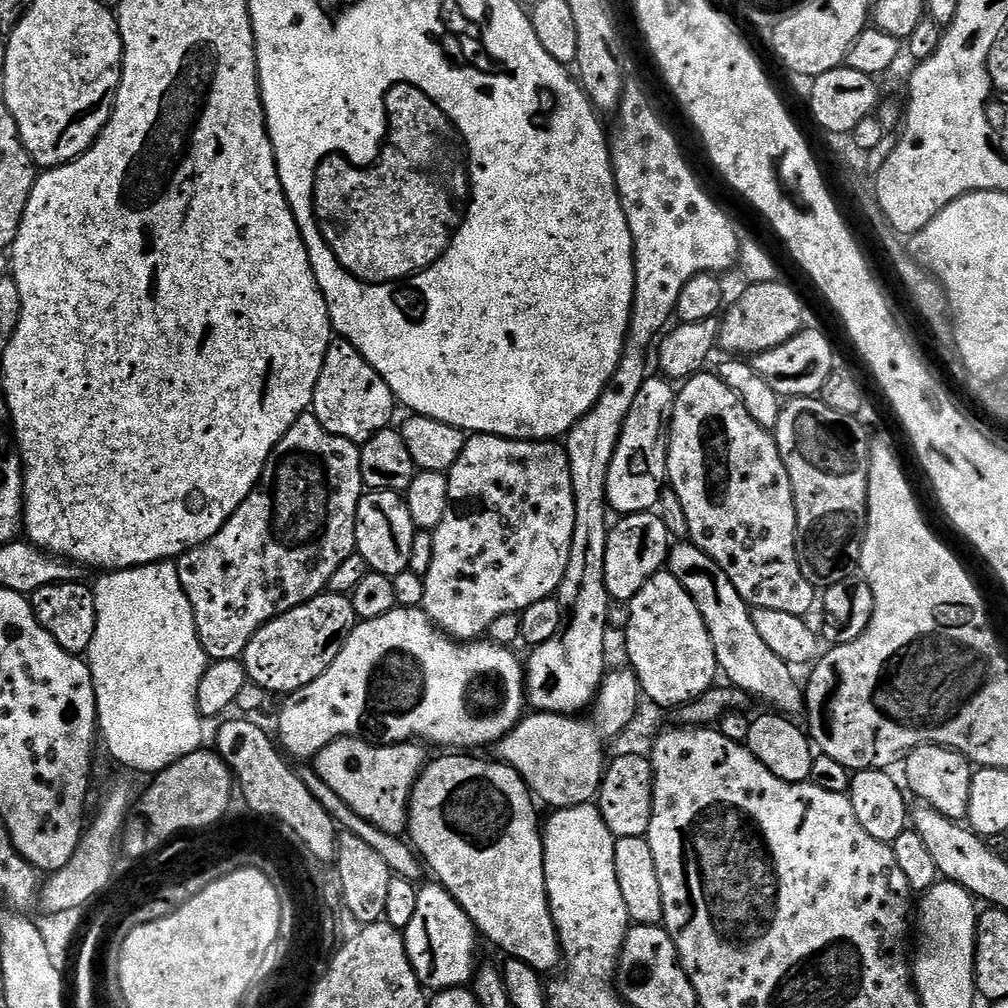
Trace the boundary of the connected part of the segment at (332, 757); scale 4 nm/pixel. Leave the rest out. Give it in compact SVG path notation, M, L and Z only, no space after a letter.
M341 738L330 742L314 757L314 767L354 812L386 834L403 837L408 830L408 802L426 763L425 745L373 742L368 738Z

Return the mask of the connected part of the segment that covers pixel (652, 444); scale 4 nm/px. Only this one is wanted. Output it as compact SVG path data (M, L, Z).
M652 374L646 382L642 382L642 390L638 390L638 398L634 406L630 406L630 414L626 414L626 426L622 426L618 446L610 462L610 474L606 474L606 498L613 513L629 516L635 512L653 511L659 505L668 479L668 431L672 425L676 394L673 381L663 375Z

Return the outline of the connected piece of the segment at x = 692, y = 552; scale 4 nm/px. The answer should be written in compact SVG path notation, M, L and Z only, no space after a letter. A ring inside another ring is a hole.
M691 542L673 543L666 570L694 598L694 606L698 606L698 614L702 614L702 622L706 622L706 630L710 634L710 642L714 642L716 667L729 685L741 688L749 697L765 700L773 704L773 709L784 714L803 713L804 688L796 685L792 677L793 669L758 634L752 621L752 608L734 590L734 582L722 574L722 570L706 555L697 544Z

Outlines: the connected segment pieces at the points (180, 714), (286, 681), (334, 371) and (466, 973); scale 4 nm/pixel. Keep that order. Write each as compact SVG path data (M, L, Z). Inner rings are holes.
M175 563L147 564L137 568L117 568L103 573L104 576L97 584L94 584L94 606L96 607L96 625L94 626L94 638L90 642L86 653L86 663L92 672L92 681L96 691L96 718L98 732L102 737L102 744L108 747L108 752L124 768L133 768L136 772L149 772L155 774L164 772L174 762L186 758L186 754L194 754L201 751L204 740L205 717L198 710L198 684L202 682L202 674L209 666L208 655L202 650L200 639L196 633L196 619L192 613L190 602L182 590L182 582L178 578L178 570Z
M325 590L312 600L307 600L302 606L290 610L281 616L275 616L266 626L250 638L242 657L245 672L248 673L249 681L255 687L265 688L270 694L284 692L291 694L310 686L314 678L318 678L338 658L338 654L344 649L346 638L350 638L352 631L356 629L358 617L352 605L351 595Z
M333 339L322 362L322 374L318 374L318 382L314 386L311 415L316 416L330 434L362 446L393 423L392 415L396 408L396 395L390 386L386 386L382 374L378 374L378 370L374 370L374 366L370 366L370 362L350 346L350 342Z
M431 883L419 889L414 918L410 918L410 926L402 930L406 954L425 989L462 988L473 979L478 967L478 931L460 903L441 884Z

